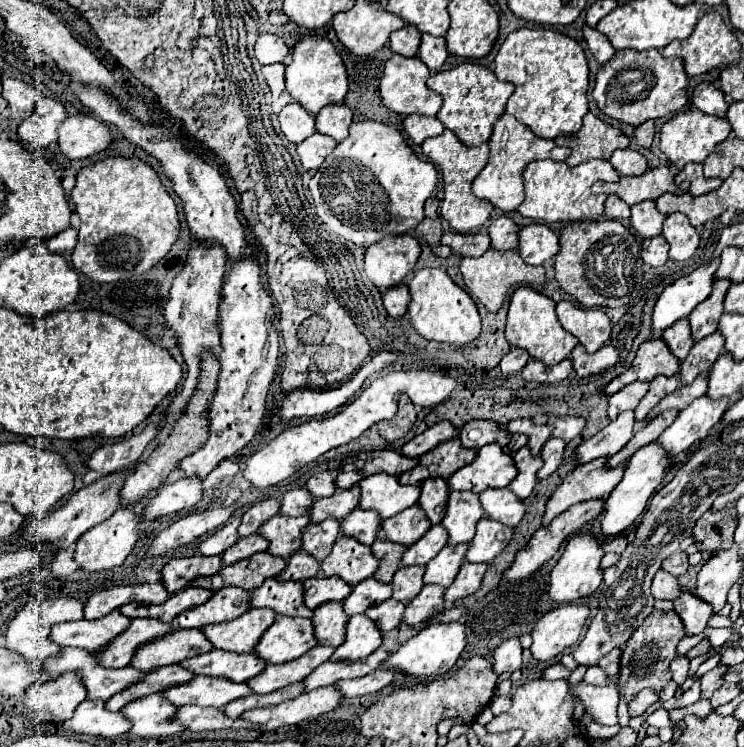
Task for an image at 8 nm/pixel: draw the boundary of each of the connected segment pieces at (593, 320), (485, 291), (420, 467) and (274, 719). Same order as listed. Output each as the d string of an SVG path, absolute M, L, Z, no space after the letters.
M560 301L556 305L560 325L572 333L588 353L596 353L610 339L610 319L602 309L584 309L572 301Z
M488 249L482 257L464 257L460 261L460 273L464 279L464 285L470 289L470 293L480 299L480 303L488 309L488 311L498 311L502 307L502 303L506 301L506 295L510 289L516 289L518 285L540 285L546 281L544 275L544 267L530 267L526 265L518 251L510 249L510 251L496 251L496 249Z
M450 439L422 455L420 463L412 471L402 473L398 479L402 485L418 485L430 477L448 479L460 467L472 463L476 459L476 453L478 453L476 449L462 447L460 439Z
M336 685L318 687L308 693L302 693L296 699L284 701L274 707L260 707L246 711L242 717L258 723L262 729L278 729L284 725L296 725L304 719L316 719L338 709L342 703L342 695Z

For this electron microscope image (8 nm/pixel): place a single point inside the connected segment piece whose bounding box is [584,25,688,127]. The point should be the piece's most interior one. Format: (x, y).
(632, 87)

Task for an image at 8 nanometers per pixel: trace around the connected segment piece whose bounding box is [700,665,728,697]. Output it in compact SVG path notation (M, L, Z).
M718 665L718 667L714 667L710 673L706 673L706 675L700 679L700 685L702 685L702 697L710 697L710 695L722 685L722 677L724 677L726 671L728 671L728 667Z

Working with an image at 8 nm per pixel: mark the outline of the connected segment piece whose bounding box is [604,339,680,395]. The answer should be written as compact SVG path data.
M648 339L640 345L634 365L626 373L612 379L604 391L608 395L614 395L632 381L652 381L658 375L672 377L678 371L680 371L680 361L670 353L668 345L662 339Z

